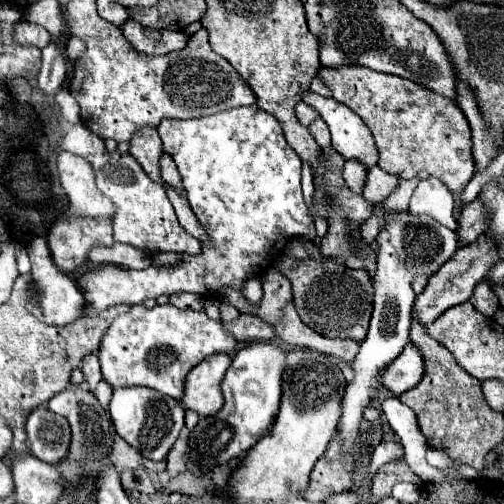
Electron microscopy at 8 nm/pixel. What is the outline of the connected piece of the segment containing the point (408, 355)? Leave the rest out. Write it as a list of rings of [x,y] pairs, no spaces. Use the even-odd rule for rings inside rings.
[[[409,341],[403,349],[403,353],[393,361],[393,365],[389,365],[389,369],[385,369],[383,373],[383,385],[401,395],[409,389],[413,389],[421,377],[423,377],[423,371],[425,369],[425,359],[421,355],[421,351]]]

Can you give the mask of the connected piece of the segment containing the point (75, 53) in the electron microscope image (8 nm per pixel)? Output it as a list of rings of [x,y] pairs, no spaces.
[[[69,37],[69,41],[67,41],[67,55],[69,55],[71,61],[75,61],[75,59],[83,53],[83,49],[85,49],[83,45],[85,45],[85,43],[79,41],[77,37]]]

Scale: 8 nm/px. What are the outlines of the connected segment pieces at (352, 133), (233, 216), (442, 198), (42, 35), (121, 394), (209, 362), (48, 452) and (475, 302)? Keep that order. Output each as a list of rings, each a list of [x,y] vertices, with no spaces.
[[[311,89],[301,97],[307,105],[317,109],[321,119],[327,123],[331,131],[331,145],[345,159],[355,159],[363,163],[367,169],[377,165],[377,147],[375,141],[365,127],[365,123],[345,105],[326,98]]]
[[[257,105],[237,107],[189,121],[161,121],[157,133],[163,141],[163,151],[175,161],[187,191],[187,201],[199,223],[213,237],[213,245],[203,245],[203,251],[197,257],[179,255],[181,261],[175,267],[147,267],[133,271],[121,269],[117,265],[101,265],[83,273],[77,277],[77,285],[83,291],[85,303],[93,311],[101,313],[113,305],[141,305],[145,299],[157,299],[159,295],[173,295],[183,291],[215,297],[221,287],[241,289],[245,279],[276,263],[277,245],[285,244],[293,237],[305,237],[309,241],[317,237],[313,217],[303,203],[299,187],[299,155],[289,149],[281,125],[273,115],[257,109]]]
[[[429,177],[427,181],[417,185],[417,189],[411,197],[411,205],[409,205],[411,215],[419,217],[425,213],[449,229],[457,227],[453,209],[455,209],[453,193],[445,187],[445,183],[441,183],[435,177]]]
[[[21,21],[17,27],[15,27],[15,35],[13,39],[19,43],[19,45],[35,45],[35,47],[47,47],[51,43],[51,37],[47,33],[45,27],[41,25],[35,25],[35,23],[27,23],[27,21]]]
[[[117,387],[109,403],[109,415],[119,437],[123,437],[145,459],[163,461],[185,425],[185,413],[179,401],[149,387]]]
[[[217,353],[201,361],[187,375],[185,397],[181,399],[181,403],[187,409],[195,411],[199,417],[217,415],[219,409],[223,407],[221,381],[229,367],[231,367],[231,357],[225,353]]]
[[[47,407],[35,409],[27,419],[27,441],[37,459],[45,463],[59,463],[71,441],[69,423],[65,417],[49,411]]]
[[[481,281],[481,283],[477,285],[477,289],[473,291],[473,297],[469,299],[469,303],[471,303],[477,311],[481,311],[483,315],[487,315],[487,317],[493,317],[495,311],[499,309],[497,295],[493,293],[493,289],[491,289],[489,285],[485,285],[485,281]]]

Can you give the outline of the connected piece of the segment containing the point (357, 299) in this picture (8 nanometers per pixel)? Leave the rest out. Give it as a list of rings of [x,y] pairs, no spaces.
[[[285,257],[275,267],[293,285],[293,303],[301,321],[325,337],[353,339],[361,343],[367,335],[373,311],[373,283],[369,275],[363,269],[349,269],[339,265],[335,259],[325,259],[325,265],[323,261],[310,258],[296,261],[295,266],[291,267],[293,261],[293,257]]]

